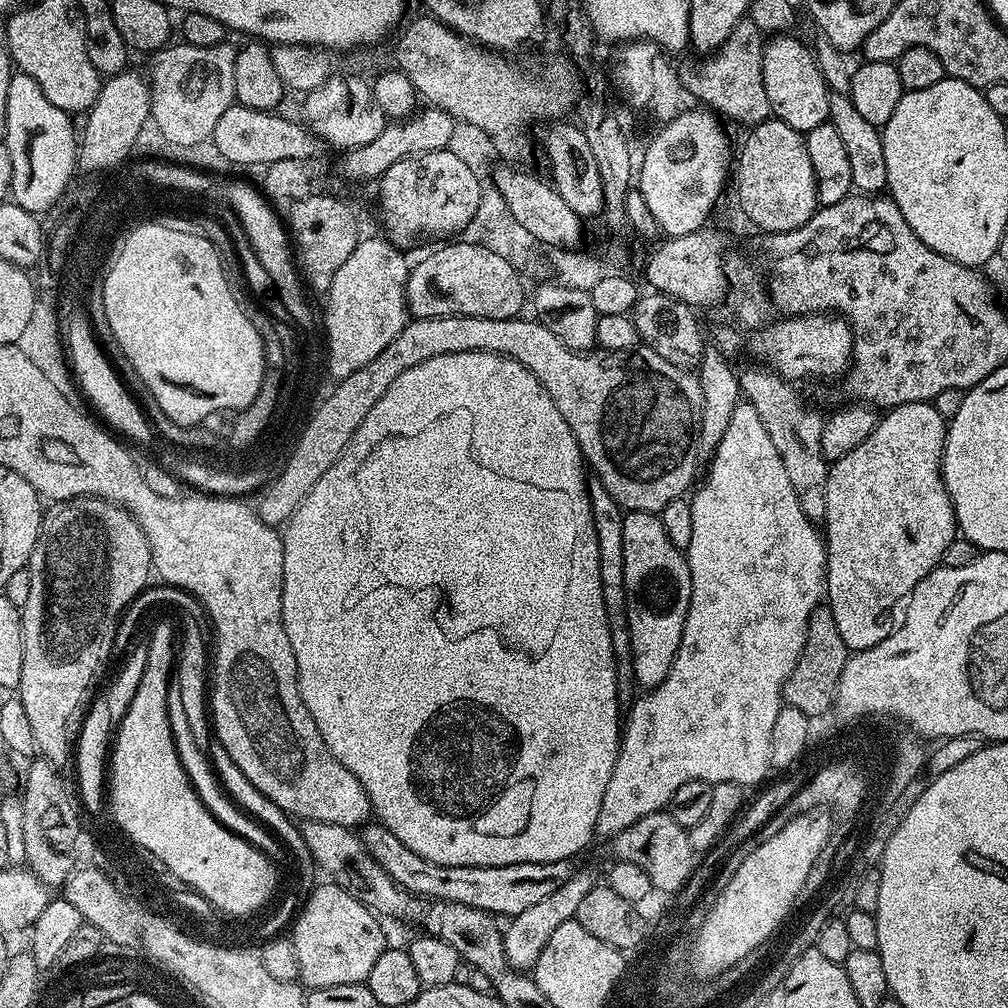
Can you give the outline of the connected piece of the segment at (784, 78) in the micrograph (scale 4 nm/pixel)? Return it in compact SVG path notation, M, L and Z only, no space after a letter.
M792 34L773 35L764 45L762 54L762 82L766 82L766 98L772 107L772 116L786 122L798 133L814 130L828 119L829 88L819 70L813 49L795 40Z

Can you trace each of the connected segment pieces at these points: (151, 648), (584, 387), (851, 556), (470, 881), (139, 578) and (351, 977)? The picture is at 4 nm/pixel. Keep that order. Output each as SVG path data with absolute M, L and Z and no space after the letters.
M160 624L146 641L146 667L142 669L142 679L138 681L138 691L130 701L130 706L120 723L115 725L114 743L110 748L110 796L112 792L111 814L120 815L127 826L130 838L135 838L142 846L152 848L153 854L170 865L170 870L178 873L190 886L200 888L222 910L249 912L257 903L263 902L270 886L277 886L278 878L272 869L273 861L259 849L252 847L242 837L224 828L208 812L208 807L200 801L192 783L184 772L178 758L174 734L170 730L170 714L166 706L170 677L178 659L178 636L168 624Z
M439 316L438 318L422 318L421 320L415 318L409 319L408 325L400 331L398 338L394 338L394 342L390 342L390 346L386 346L386 350L382 350L382 354L378 354L378 358L374 358L374 362L362 366L362 370L354 370L354 374L343 377L335 385L335 388L342 390L344 394L350 394L350 398L358 402L358 408L362 412L370 414L370 410L374 410L374 402L378 402L378 398L382 398L382 394L386 394L386 390L390 390L394 378L398 378L398 374L410 370L410 366L418 366L418 362L426 362L430 358L438 358L442 354L496 352L499 356L508 356L511 360L516 360L522 366L526 366L526 370L530 370L530 374L534 374L534 378L538 378L538 382L542 382L546 394L550 394L550 398L554 398L554 406L558 406L558 414L562 414L562 418L566 418L566 426L570 426L570 430L578 442L580 455L583 456L585 465L591 471L592 468L596 471L593 472L595 479L600 480L602 486L606 486L606 490L620 503L621 508L628 512L655 512L659 514L667 504L681 499L685 495L684 491L688 487L690 487L689 489L693 487L692 479L695 478L696 467L698 467L696 443L698 442L698 432L700 430L700 423L702 422L702 386L700 385L699 375L695 371L687 368L679 368L670 362L666 362L666 358L658 358L658 354L654 354L654 350L647 346L637 346L631 348L629 352L606 352L603 350L593 350L585 353L575 352L566 346L562 346L562 342L558 342L558 338L554 338L554 334L550 334L550 330L546 330L546 326L542 326L539 320L535 318L524 319L520 316L515 316L514 318Z
M935 403L903 404L885 411L877 419L874 434L870 434L870 438L866 438L866 442L854 446L854 450L850 450L842 458L831 461L826 478L826 514L822 521L822 532L826 537L828 550L826 607L834 614L834 623L838 625L838 634L842 634L842 642L846 642L849 653L870 650L870 646L878 646L878 642L884 640L885 633L880 632L880 616L886 615L900 599L903 601L905 598L911 597L914 586L918 586L918 582L922 582L922 578L926 578L926 574L941 567L946 554L946 546L950 546L950 542L957 539L958 529L954 506L950 502L950 494L946 490L944 479L940 477L940 460L944 457L944 439L947 433L946 418L942 414L938 414Z
M379 822L369 823L364 830L362 841L365 851L382 870L386 870L386 874L390 874L390 878L394 878L398 886L402 886L413 896L470 906L474 910L490 912L496 918L517 916L522 914L522 910L526 910L526 906L542 902L542 898L554 894L554 890L558 890L562 882L569 880L574 871L572 860L559 860L549 864L522 862L510 866L438 866L438 862L426 862L426 858L414 854L410 846L402 846L402 842L398 842L398 838L394 838L394 834L390 834L390 830Z
M75 496L72 500L61 500L53 503L52 508L43 513L40 522L40 537L34 546L34 550L28 559L28 573L30 574L30 595L26 598L26 606L20 609L20 625L22 626L22 678L18 695L25 708L30 721L31 728L34 729L34 742L36 743L39 755L47 760L49 764L63 766L69 763L74 752L74 734L80 731L83 725L84 716L87 714L89 705L94 699L92 691L96 688L96 683L100 680L100 675L104 672L104 663L111 656L114 656L114 645L116 643L116 630L120 623L121 616L128 609L128 604L137 594L143 592L149 583L148 572L153 571L152 551L150 542L146 534L140 529L140 523L127 508L119 504L111 504L108 500L99 500L97 496Z
M317 883L311 889L313 892L296 912L290 928L290 939L300 967L299 979L309 989L365 983L374 962L378 962L386 947L381 917L339 884L327 883Z

